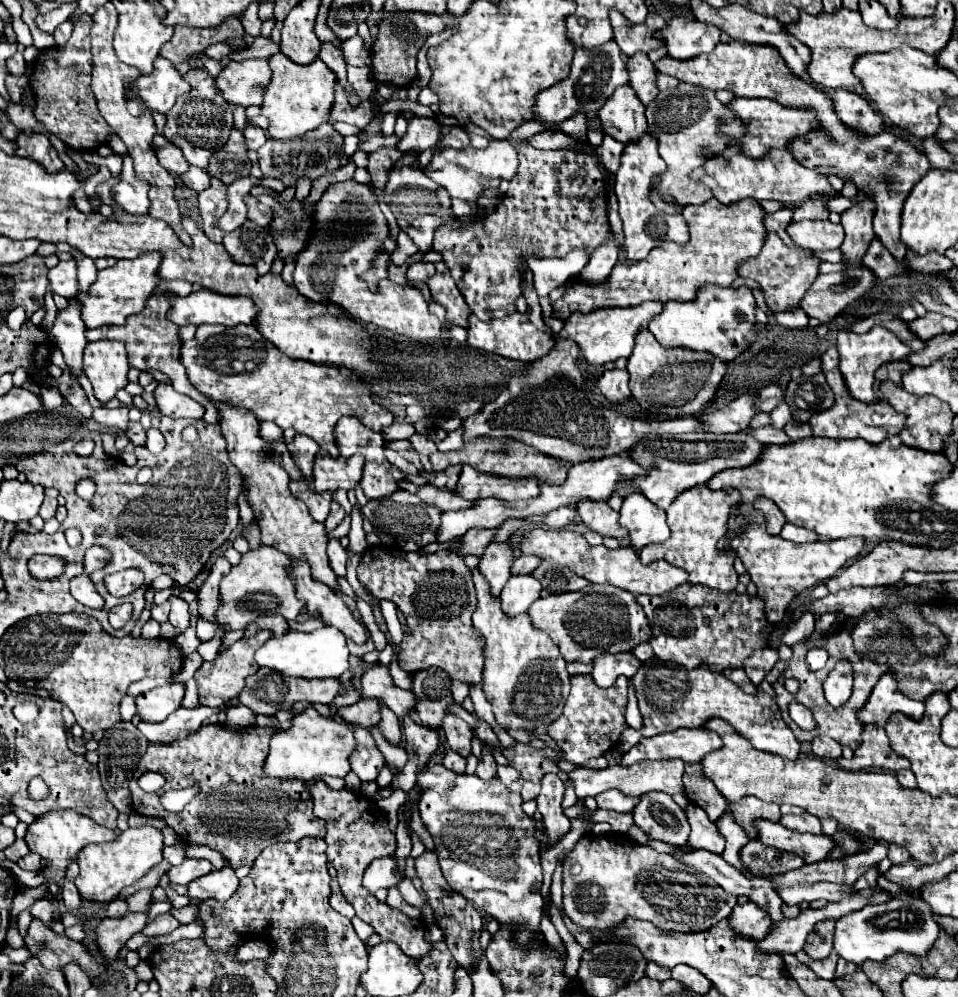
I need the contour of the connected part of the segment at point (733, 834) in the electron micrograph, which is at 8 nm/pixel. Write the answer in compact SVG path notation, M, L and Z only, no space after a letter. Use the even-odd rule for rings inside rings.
M724 813L724 815L716 821L716 827L718 827L718 833L720 833L720 835L724 837L724 841L726 841L726 849L724 849L722 857L724 857L730 865L734 865L734 867L738 867L740 871L746 873L746 869L744 869L742 863L738 861L738 849L740 849L742 845L746 845L749 841L748 836L734 821L734 817L732 817L730 813Z

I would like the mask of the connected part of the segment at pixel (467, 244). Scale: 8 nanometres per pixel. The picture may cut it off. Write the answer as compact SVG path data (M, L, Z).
M534 147L518 149L518 171L510 181L510 189L502 197L500 205L486 215L476 215L468 223L462 223L456 215L448 219L446 225L438 227L434 233L432 249L438 251L450 269L458 289L470 307L470 311L482 319L500 319L510 313L516 313L516 299L522 295L522 271L520 265L530 257L564 257L570 251L582 249L592 255L608 237L608 171L600 161L580 149L554 149L542 151Z

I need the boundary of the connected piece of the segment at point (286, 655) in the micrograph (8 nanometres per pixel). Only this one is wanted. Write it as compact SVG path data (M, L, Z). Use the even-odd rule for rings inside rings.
M320 627L312 633L302 633L296 629L288 629L282 637L268 639L254 655L260 667L270 671L288 675L288 677L340 677L348 669L348 645L346 637L338 633L338 629Z

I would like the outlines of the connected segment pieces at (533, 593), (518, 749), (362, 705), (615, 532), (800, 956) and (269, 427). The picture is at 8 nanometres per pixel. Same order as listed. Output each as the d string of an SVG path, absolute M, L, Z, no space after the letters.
M530 575L510 577L500 593L502 611L508 617L516 617L518 613L526 613L528 607L540 597L540 583Z
M518 743L512 749L504 749L506 759L510 761L510 765L514 769L520 771L522 779L532 779L532 781L540 781L542 779L542 769L540 769L540 761L546 759L554 759L558 761L558 753L554 753L551 748L545 747L538 749L532 747L530 744Z
M360 699L354 705L340 707L338 717L342 717L348 723L358 723L364 727L370 727L380 721L380 709L384 701L382 699Z
M582 501L578 503L576 511L590 531L600 533L604 537L626 537L626 529L622 529L618 523L618 513L612 511L606 501Z
M801 950L795 954L796 958L803 964L811 968L816 975L826 980L833 980L839 955L832 950L830 955L824 960L812 960Z
M260 423L260 437L280 441L282 439L282 429L278 429L274 423Z

